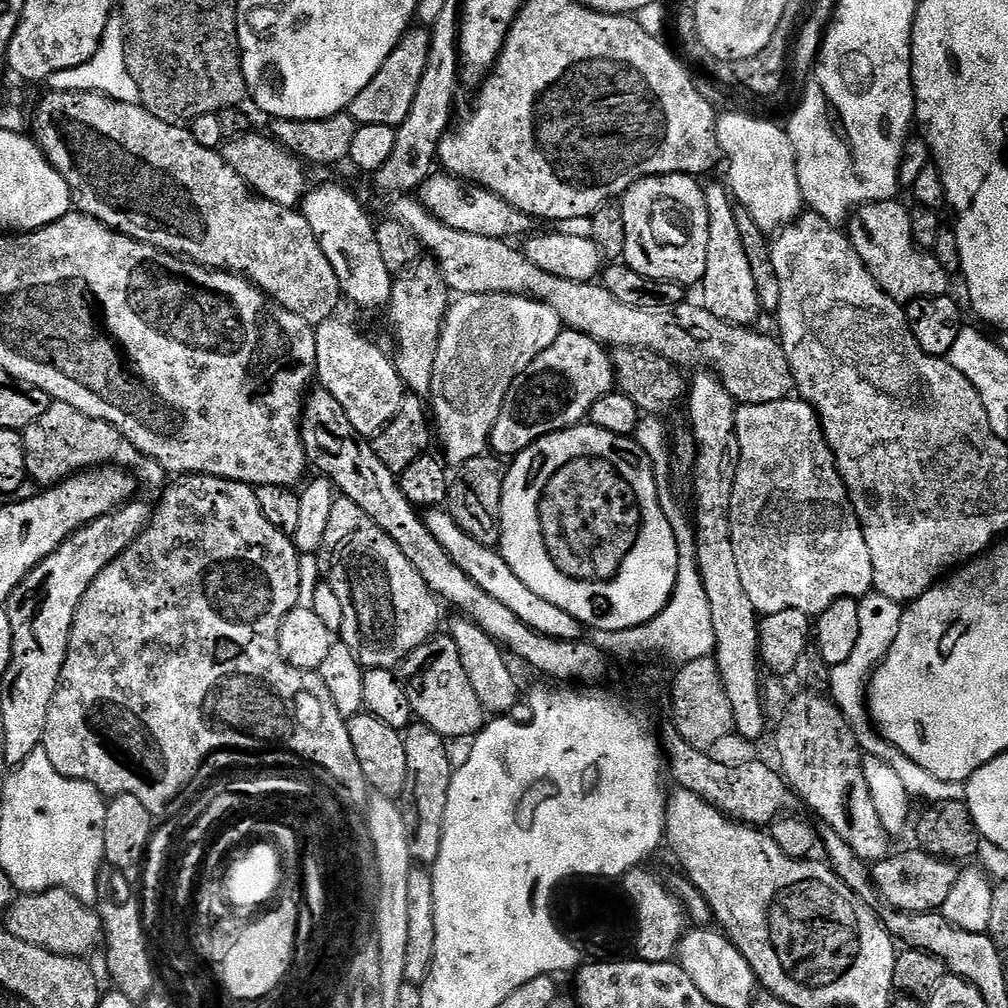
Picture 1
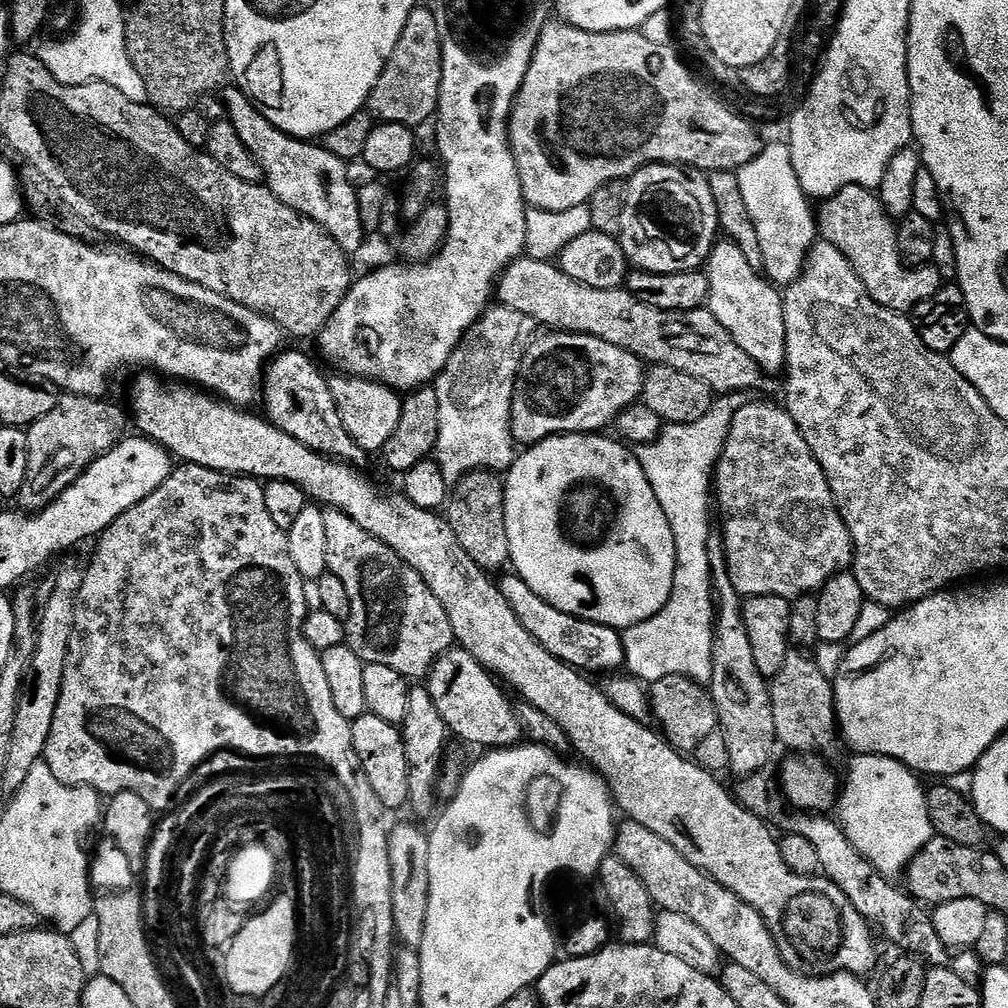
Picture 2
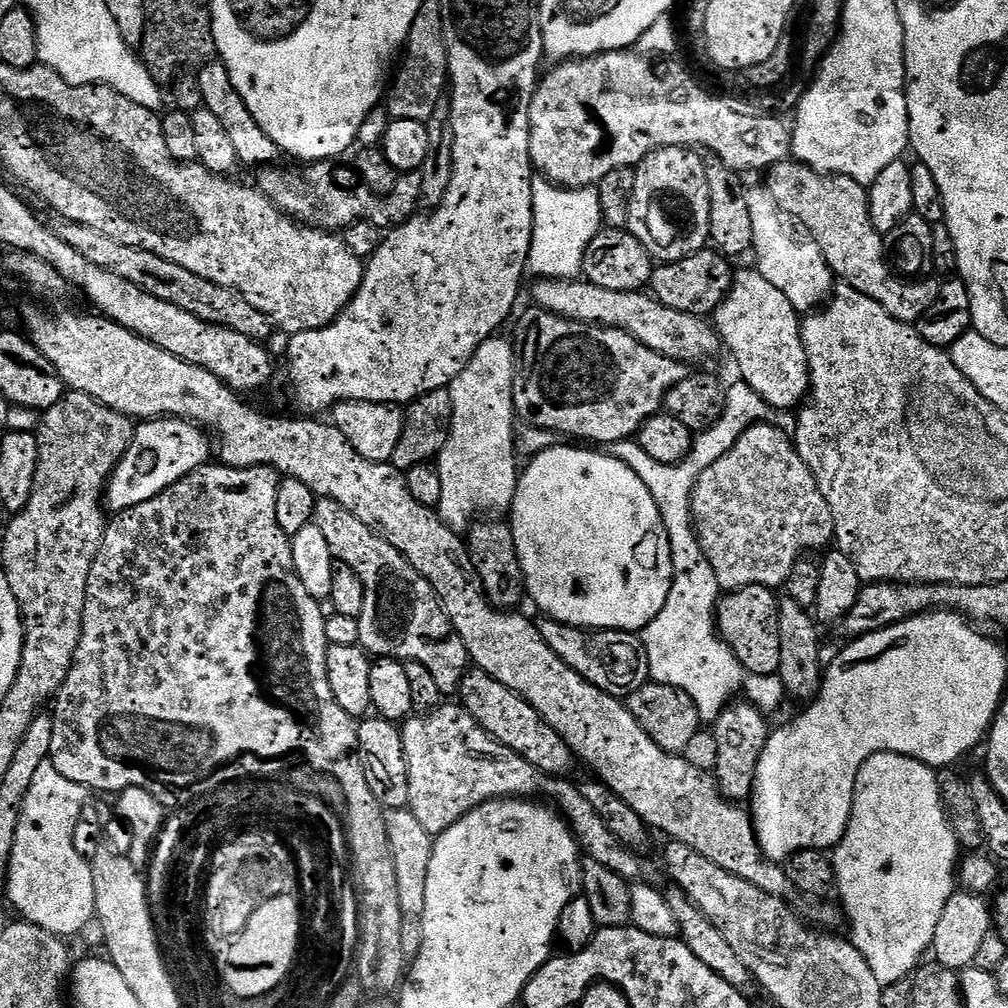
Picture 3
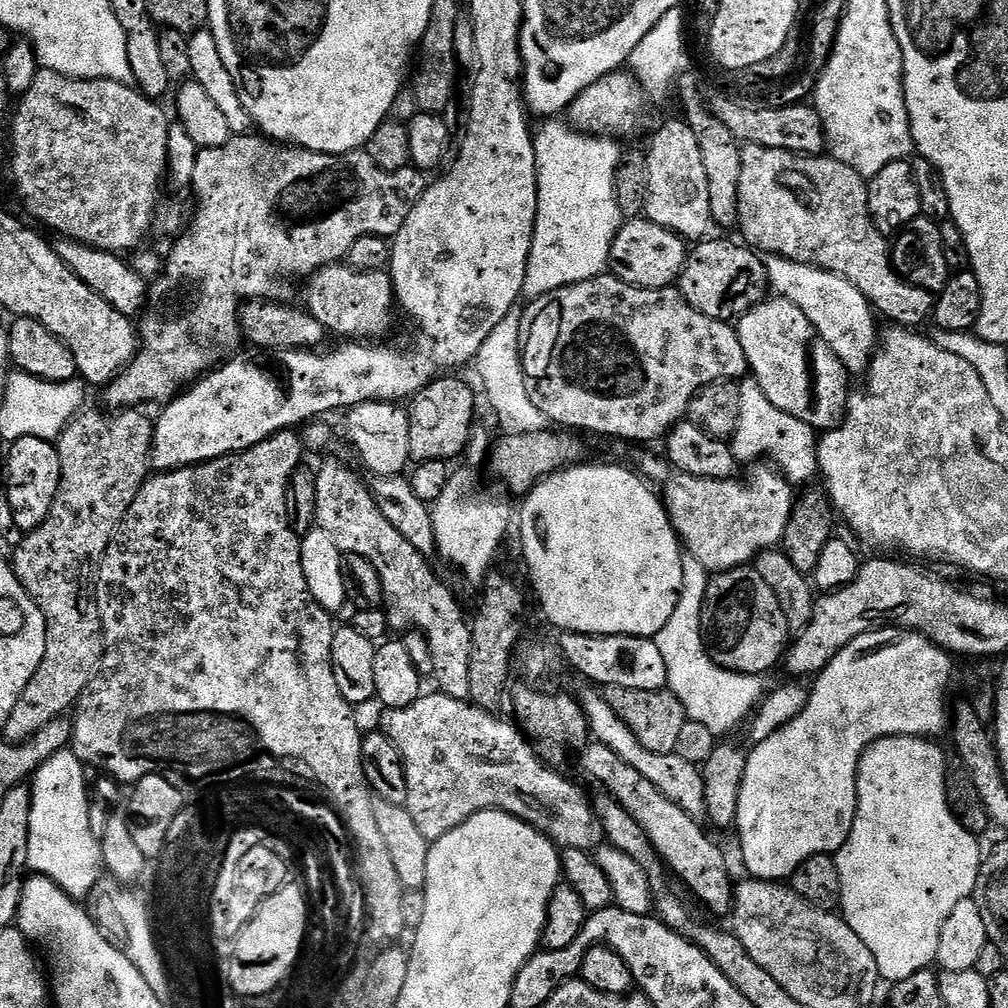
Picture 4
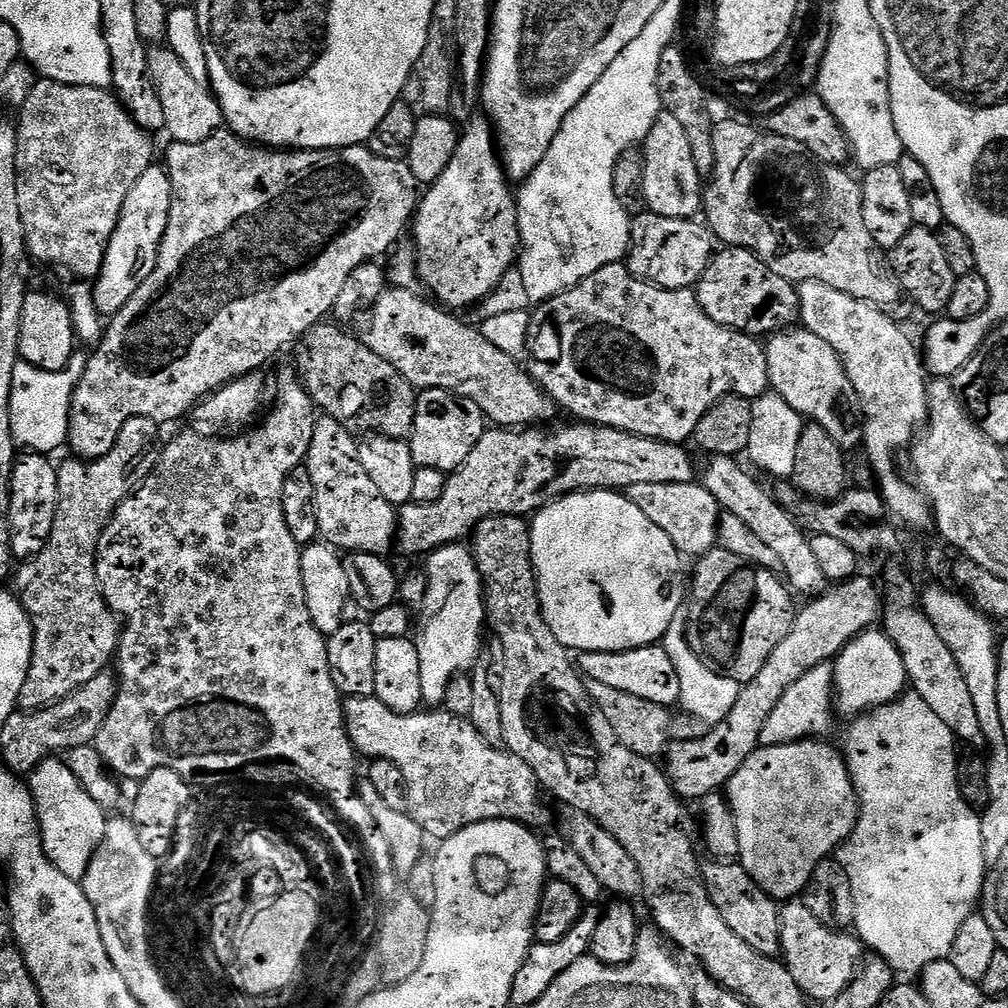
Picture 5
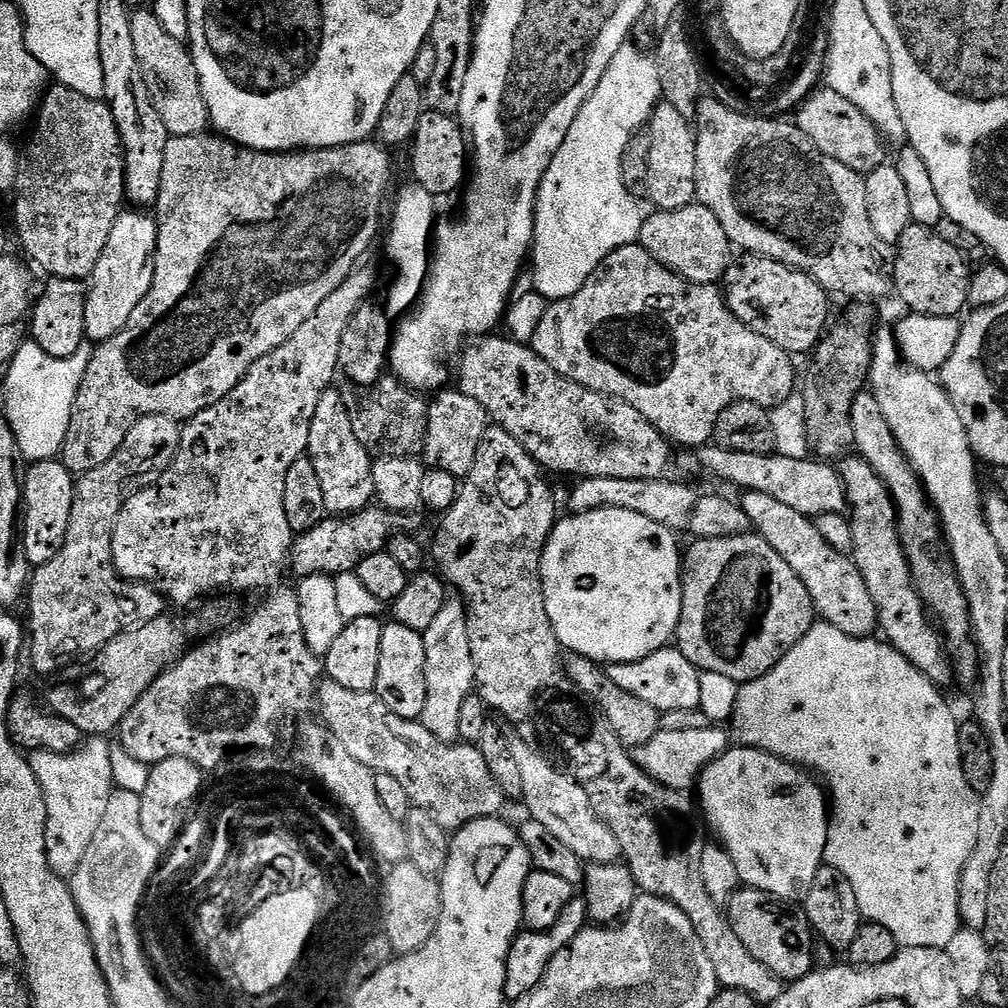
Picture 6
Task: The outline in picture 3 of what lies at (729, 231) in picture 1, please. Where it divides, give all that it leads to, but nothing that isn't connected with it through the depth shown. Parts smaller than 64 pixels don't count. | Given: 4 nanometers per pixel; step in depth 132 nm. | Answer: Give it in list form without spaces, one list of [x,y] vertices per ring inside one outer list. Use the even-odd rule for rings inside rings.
[[[748,268],[741,272],[739,269],[733,275],[732,289],[714,313],[714,327],[736,359],[739,379],[770,402],[770,406],[792,410],[805,403],[812,386],[808,355],[800,333],[802,316],[790,306],[790,298],[786,298],[778,286]]]

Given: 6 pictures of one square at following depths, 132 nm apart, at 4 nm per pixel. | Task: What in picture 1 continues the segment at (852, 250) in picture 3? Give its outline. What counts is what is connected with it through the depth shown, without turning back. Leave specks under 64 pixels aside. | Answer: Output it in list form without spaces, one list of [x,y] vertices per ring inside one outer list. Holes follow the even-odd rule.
[[[899,199],[881,200],[862,204],[846,221],[846,235],[854,246],[858,258],[870,270],[874,282],[890,297],[901,302],[911,302],[943,296],[949,291],[950,273],[938,266],[938,258],[931,251],[917,248],[910,230],[909,205],[899,204]]]

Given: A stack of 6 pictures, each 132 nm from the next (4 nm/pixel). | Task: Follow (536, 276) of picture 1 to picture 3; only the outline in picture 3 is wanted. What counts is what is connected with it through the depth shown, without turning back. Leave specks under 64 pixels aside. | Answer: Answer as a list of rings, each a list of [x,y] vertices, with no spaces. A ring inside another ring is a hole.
[[[537,279],[532,288],[532,301],[535,307],[543,308],[567,320],[577,320],[583,324],[600,324],[604,328],[621,328],[626,334],[638,338],[650,350],[658,350],[666,358],[683,360],[695,365],[695,360],[708,360],[722,348],[720,333],[705,317],[686,314],[682,310],[670,310],[670,306],[660,304],[656,297],[647,291],[619,292],[602,290],[602,286],[589,284],[587,279],[571,280]]]

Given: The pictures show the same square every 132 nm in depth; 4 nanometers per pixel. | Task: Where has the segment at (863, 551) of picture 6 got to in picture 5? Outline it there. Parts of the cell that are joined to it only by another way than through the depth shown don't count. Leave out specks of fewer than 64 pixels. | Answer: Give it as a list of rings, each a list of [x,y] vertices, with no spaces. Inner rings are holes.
[[[888,568],[884,572],[886,588],[886,603],[882,608],[882,631],[894,642],[898,654],[902,654],[902,666],[908,675],[911,691],[917,692],[938,714],[938,718],[952,731],[957,741],[979,745],[982,741],[982,726],[978,723],[978,714],[966,686],[966,677],[962,675],[962,666],[950,654],[950,646],[942,642],[938,630],[934,630],[934,622],[928,620],[928,615],[918,603],[918,588],[912,585],[912,580],[900,568]]]

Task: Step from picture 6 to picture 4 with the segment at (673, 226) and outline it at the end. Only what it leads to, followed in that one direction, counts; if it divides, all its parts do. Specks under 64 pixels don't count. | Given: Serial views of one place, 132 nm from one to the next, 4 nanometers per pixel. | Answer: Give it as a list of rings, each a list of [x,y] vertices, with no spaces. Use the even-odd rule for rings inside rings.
[[[632,218],[621,223],[610,246],[608,268],[611,275],[634,288],[670,288],[679,281],[688,254],[685,241],[674,233],[650,223],[647,218]]]

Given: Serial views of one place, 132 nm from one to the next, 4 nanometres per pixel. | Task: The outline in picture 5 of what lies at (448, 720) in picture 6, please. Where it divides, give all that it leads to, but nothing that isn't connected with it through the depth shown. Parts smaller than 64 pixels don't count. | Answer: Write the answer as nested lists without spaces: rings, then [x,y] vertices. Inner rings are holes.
[[[448,544],[426,557],[428,585],[424,603],[418,608],[420,629],[414,632],[418,666],[422,669],[422,698],[428,706],[443,705],[446,690],[456,676],[471,673],[480,652],[480,639],[486,636],[484,583],[472,557],[471,547]]]

